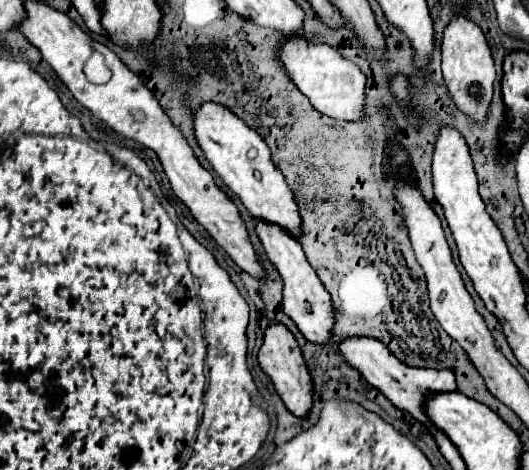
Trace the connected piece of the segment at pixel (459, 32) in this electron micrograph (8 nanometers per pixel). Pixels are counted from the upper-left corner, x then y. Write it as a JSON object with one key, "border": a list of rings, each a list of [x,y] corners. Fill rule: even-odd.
{"border":[[[456,16],[456,20],[452,20],[452,24],[448,24],[448,28],[444,30],[440,48],[442,48],[444,82],[456,106],[472,120],[486,120],[486,112],[492,100],[492,84],[496,78],[496,70],[480,26],[472,20],[464,20],[464,16]]]}

